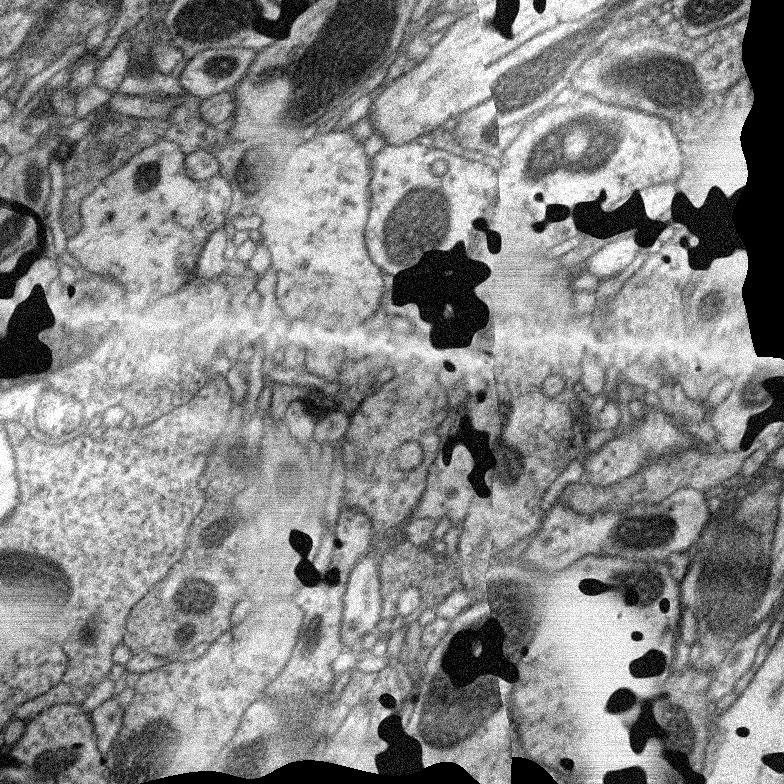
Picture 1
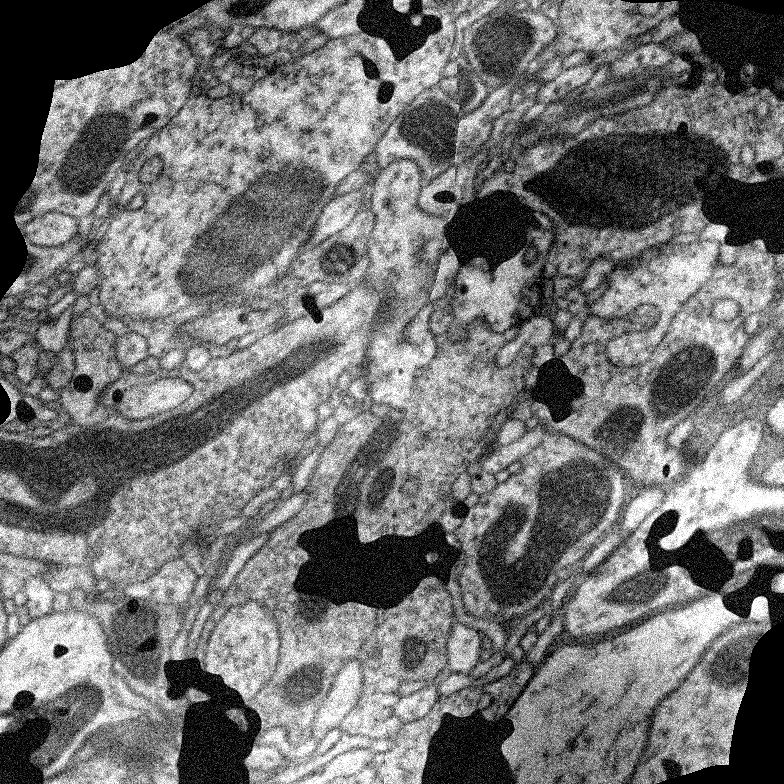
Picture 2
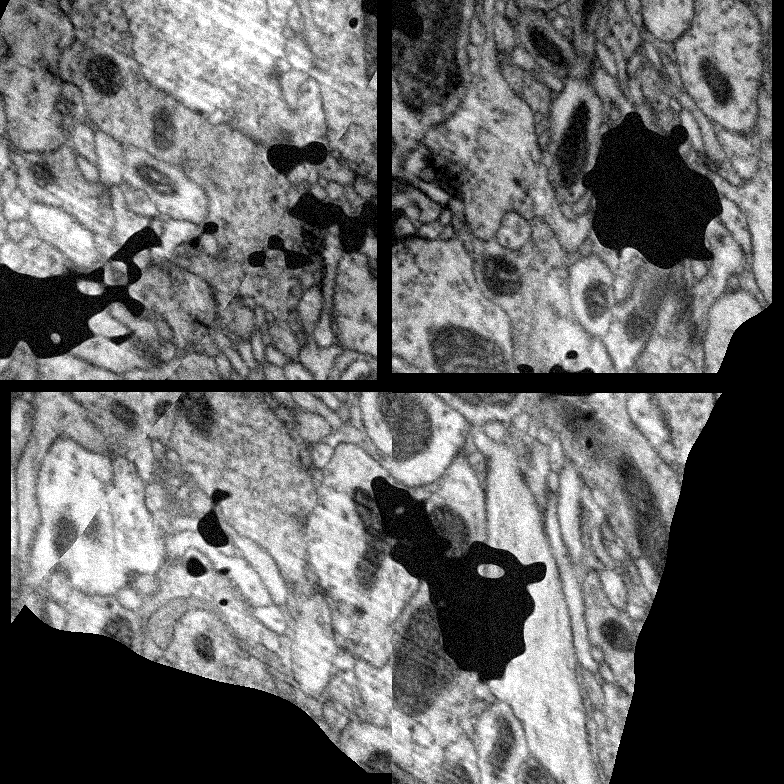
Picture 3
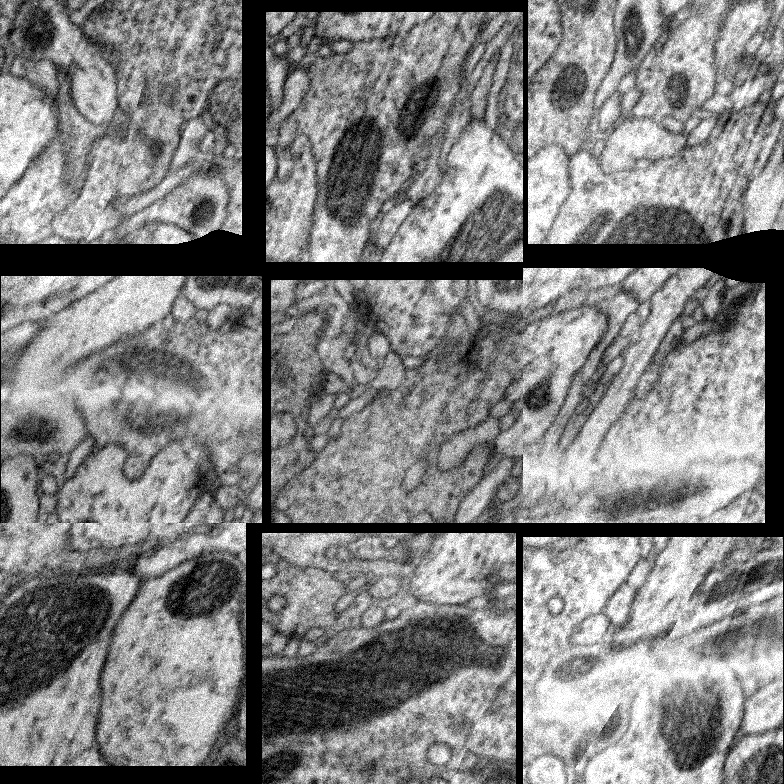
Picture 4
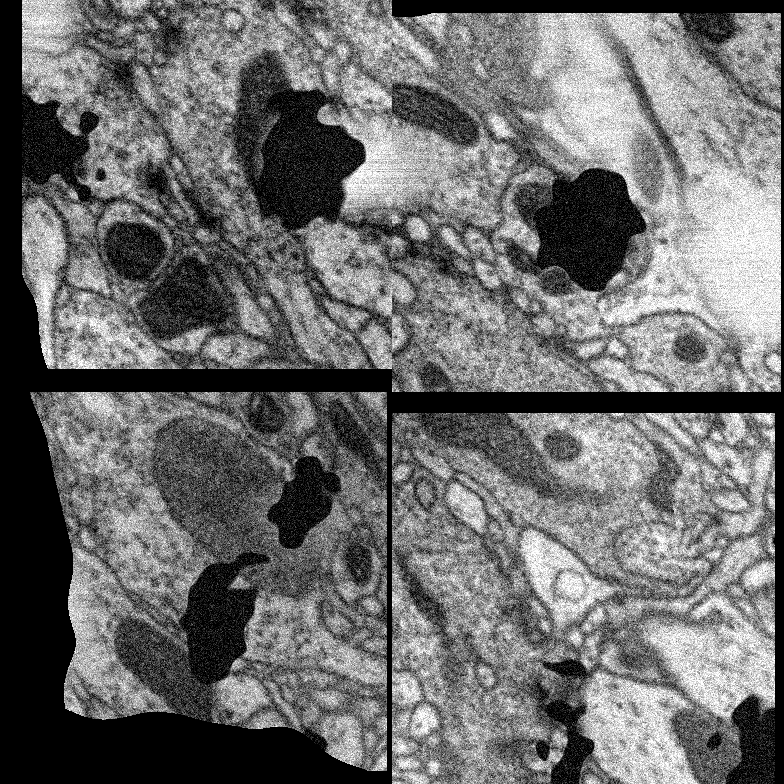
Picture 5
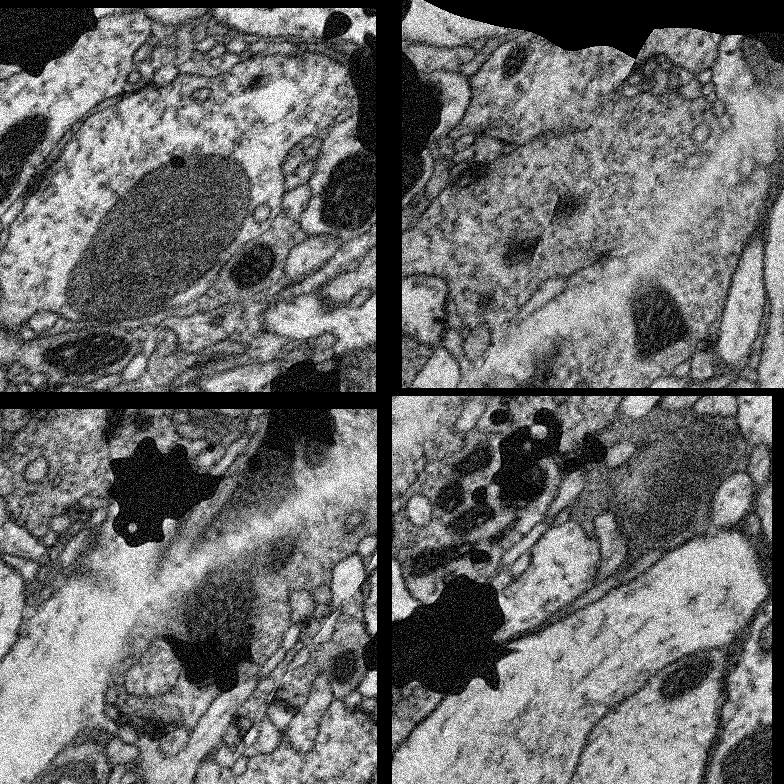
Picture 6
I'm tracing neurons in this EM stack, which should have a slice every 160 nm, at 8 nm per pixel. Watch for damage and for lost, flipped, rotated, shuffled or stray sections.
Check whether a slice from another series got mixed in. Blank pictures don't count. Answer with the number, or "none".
none

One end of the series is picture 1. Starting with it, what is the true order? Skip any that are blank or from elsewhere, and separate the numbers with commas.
1, 3, 4, 2, 5, 6

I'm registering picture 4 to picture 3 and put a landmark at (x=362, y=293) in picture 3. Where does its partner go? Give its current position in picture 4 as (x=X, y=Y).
(x=420, y=329)

